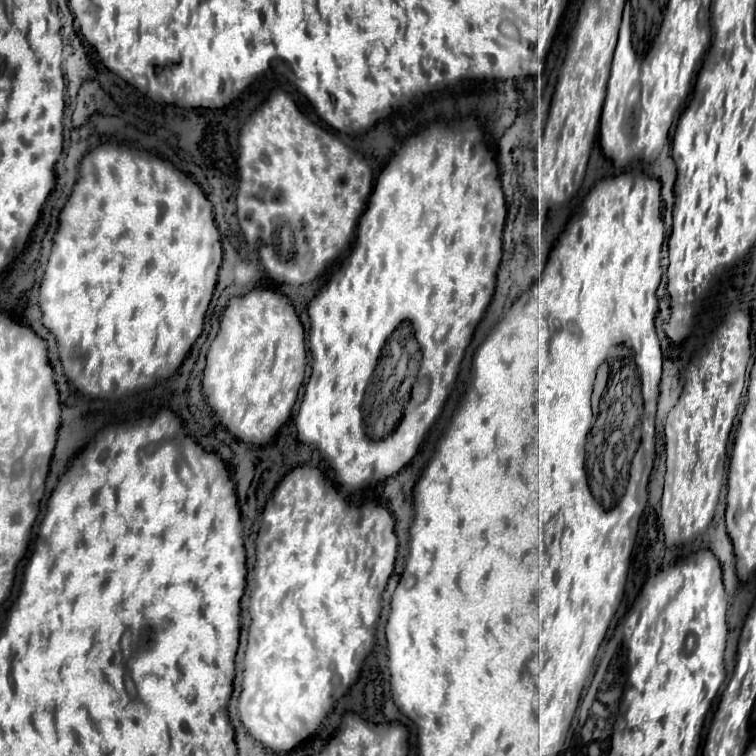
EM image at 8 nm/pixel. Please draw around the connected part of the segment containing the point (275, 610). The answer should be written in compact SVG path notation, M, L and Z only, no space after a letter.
M295 467L279 483L273 499L267 503L255 543L257 543L255 589L253 589L251 601L249 601L251 627L249 627L249 641L247 641L247 649L245 649L245 661L243 661L245 669L243 669L243 691L239 697L239 715L241 715L241 723L245 725L249 735L253 735L253 739L257 739L257 743L261 743L261 747L269 747L269 751L286 754L297 747L301 741L319 733L329 711L347 693L347 689L357 681L363 661L375 645L375 625L381 615L381 595L387 587L389 575L393 573L393 563L395 563L395 555L397 555L397 537L393 531L393 515L387 507L377 505L373 501L369 501L361 507L351 505L337 493L337 489L329 481L325 481L325 475L319 469Z

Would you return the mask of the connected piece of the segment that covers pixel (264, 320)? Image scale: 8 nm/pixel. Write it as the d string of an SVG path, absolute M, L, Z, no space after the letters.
M255 287L247 295L231 299L221 315L221 329L207 353L203 373L203 393L207 405L213 409L219 423L243 443L263 447L275 439L279 429L289 421L291 409L297 401L301 383L305 379L307 351L301 319L297 317L289 299L277 291Z

